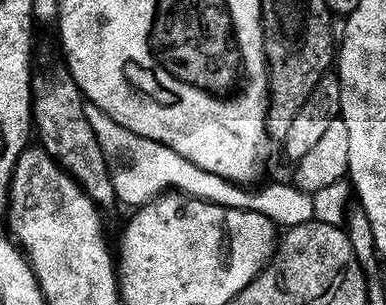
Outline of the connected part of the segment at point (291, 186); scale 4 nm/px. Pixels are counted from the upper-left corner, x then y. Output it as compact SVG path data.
M86 103L85 113L87 122L91 122L91 130L95 130L95 138L99 138L99 146L105 151L106 157L113 162L116 162L120 156L125 159L125 164L119 165L118 168L116 165L111 172L113 189L122 205L125 203L140 206L149 200L154 200L162 192L176 190L184 192L186 196L194 196L196 200L206 200L219 206L263 214L272 220L274 225L280 226L282 229L299 226L303 222L314 219L312 195L299 190L297 185L292 182L267 184L263 188L235 184L232 180L219 178L219 174L211 174L207 170L195 166L195 162L183 158L183 154L179 154L151 138L143 138L139 134L119 126L119 122L115 122L115 118L111 118L107 114L103 114L103 110L99 110L99 106Z

